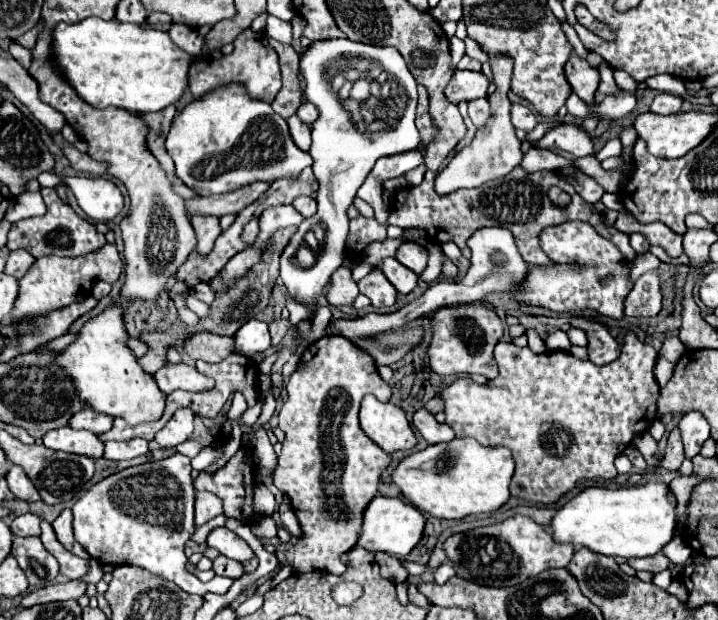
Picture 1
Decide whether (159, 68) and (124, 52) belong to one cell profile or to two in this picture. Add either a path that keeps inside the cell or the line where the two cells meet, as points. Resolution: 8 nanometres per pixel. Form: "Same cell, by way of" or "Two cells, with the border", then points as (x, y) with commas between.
Same cell, by way of (151, 64)

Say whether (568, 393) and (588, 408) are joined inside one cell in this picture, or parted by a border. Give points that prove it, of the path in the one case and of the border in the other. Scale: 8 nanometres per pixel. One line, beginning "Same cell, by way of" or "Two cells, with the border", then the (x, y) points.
Same cell, by way of (590, 404)

